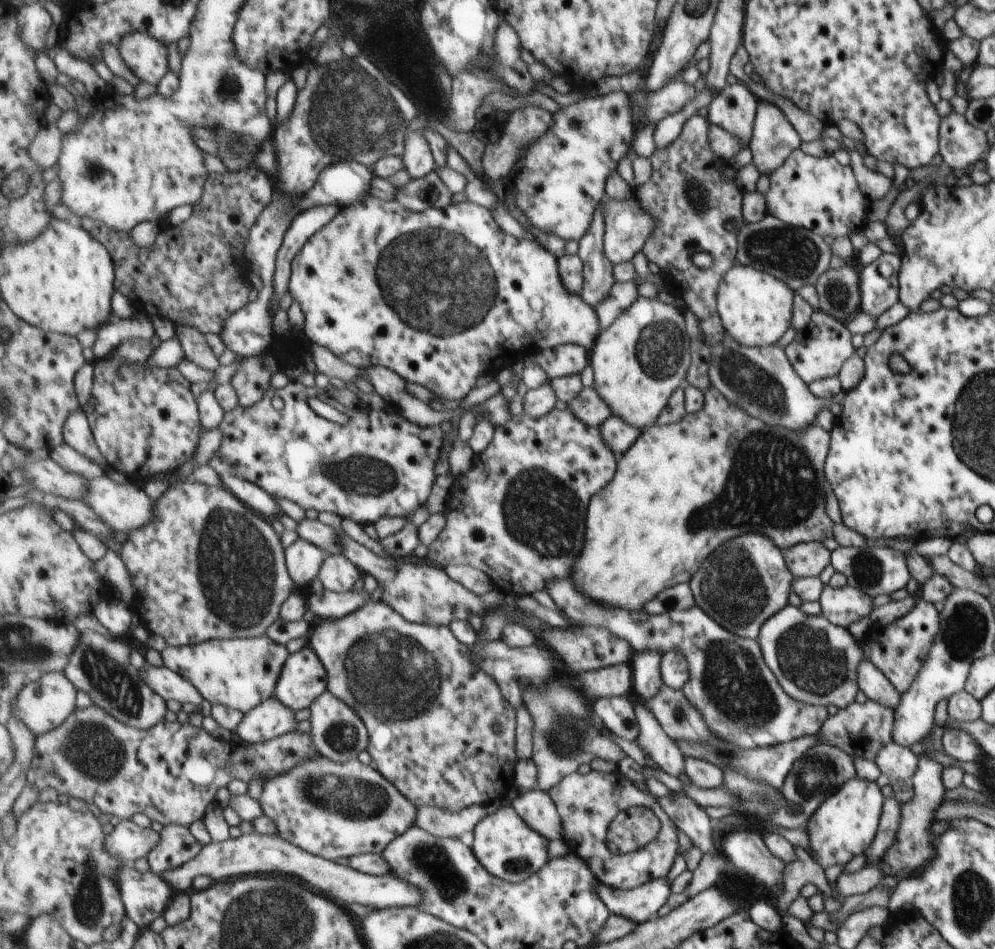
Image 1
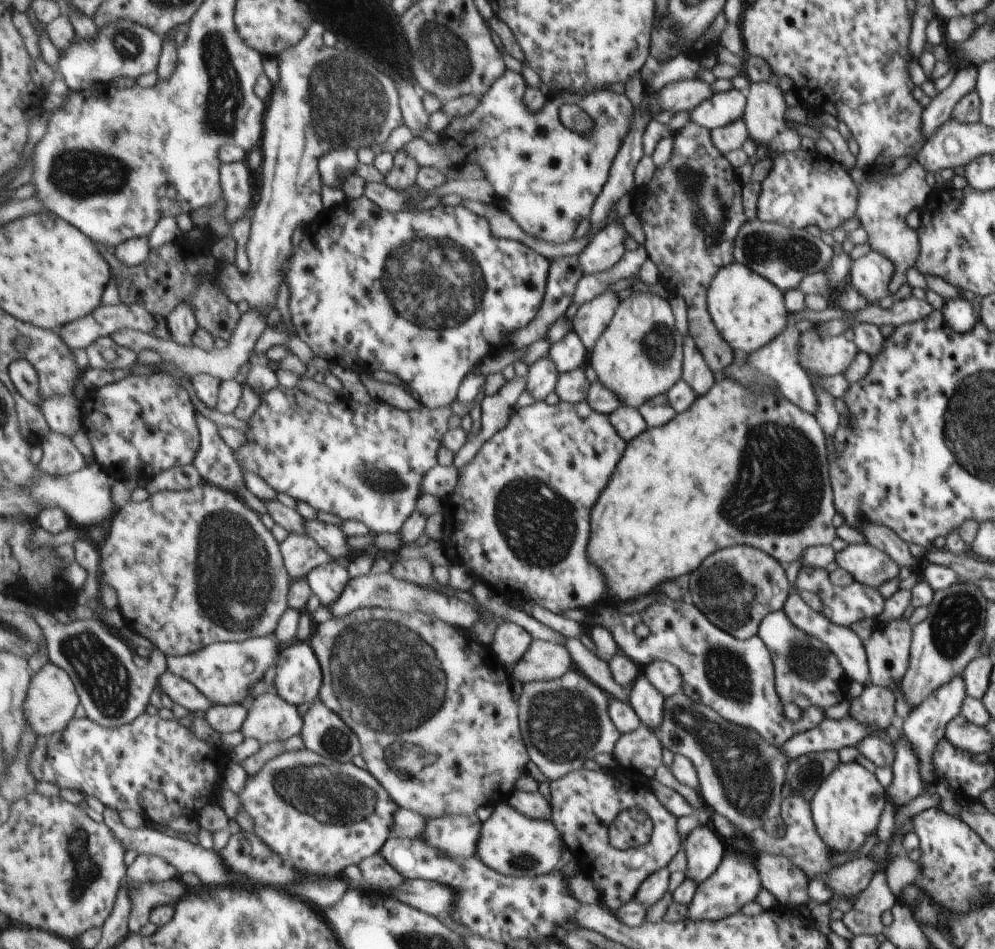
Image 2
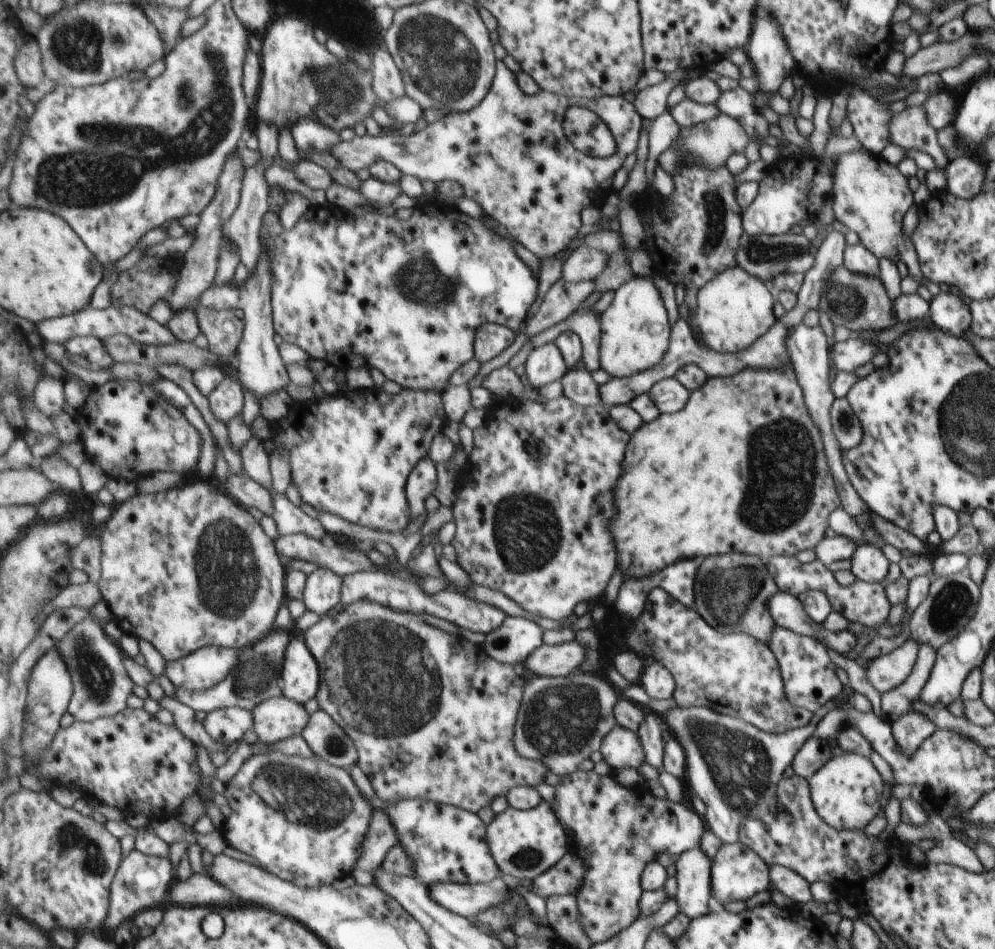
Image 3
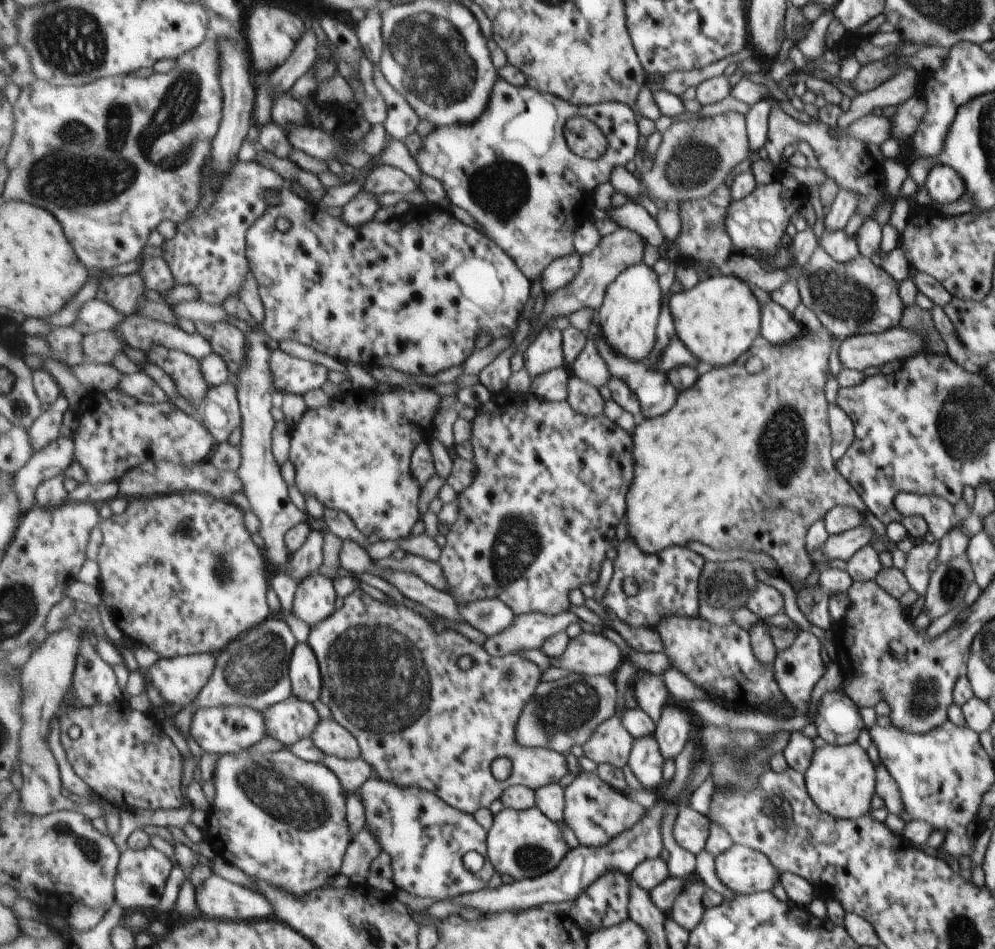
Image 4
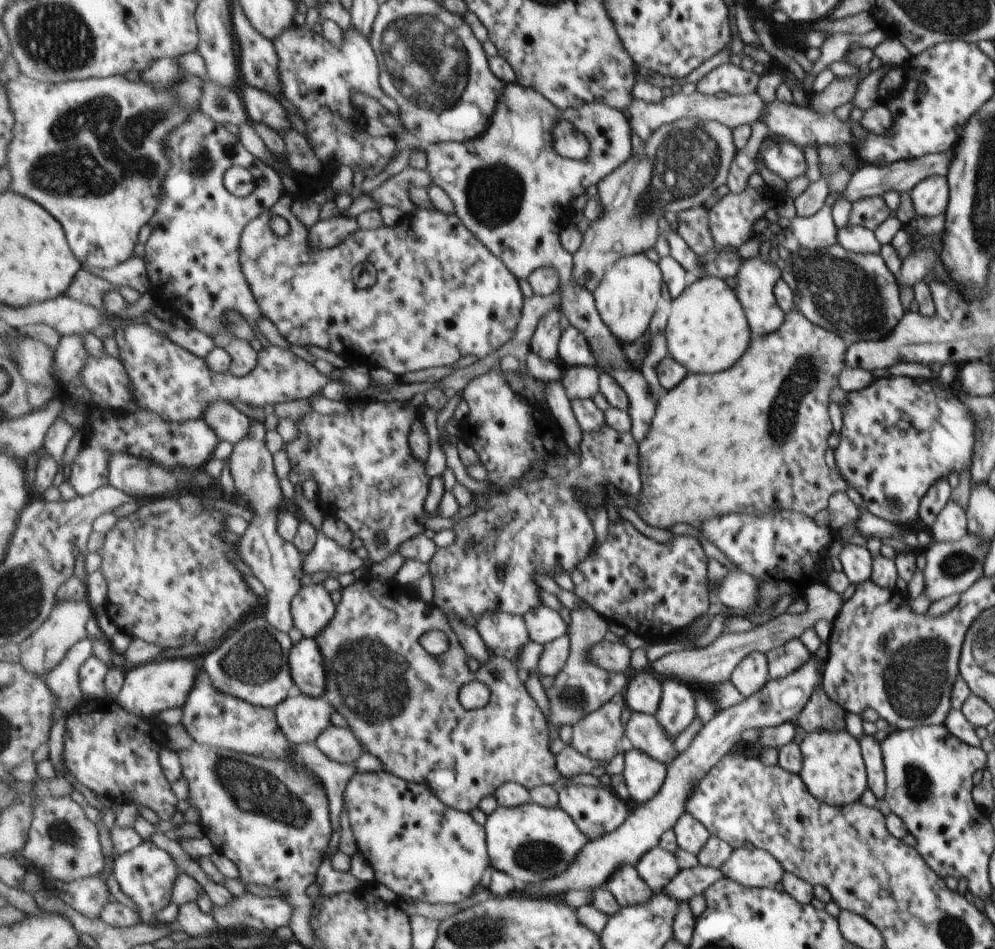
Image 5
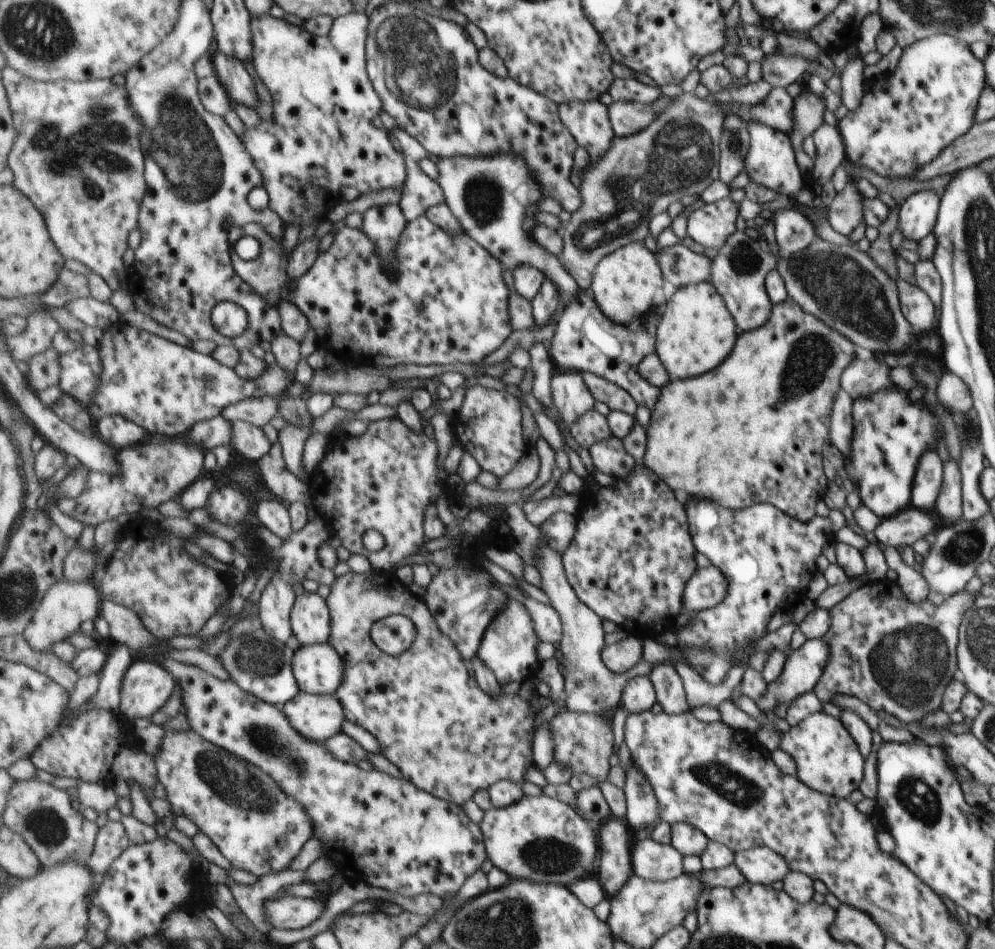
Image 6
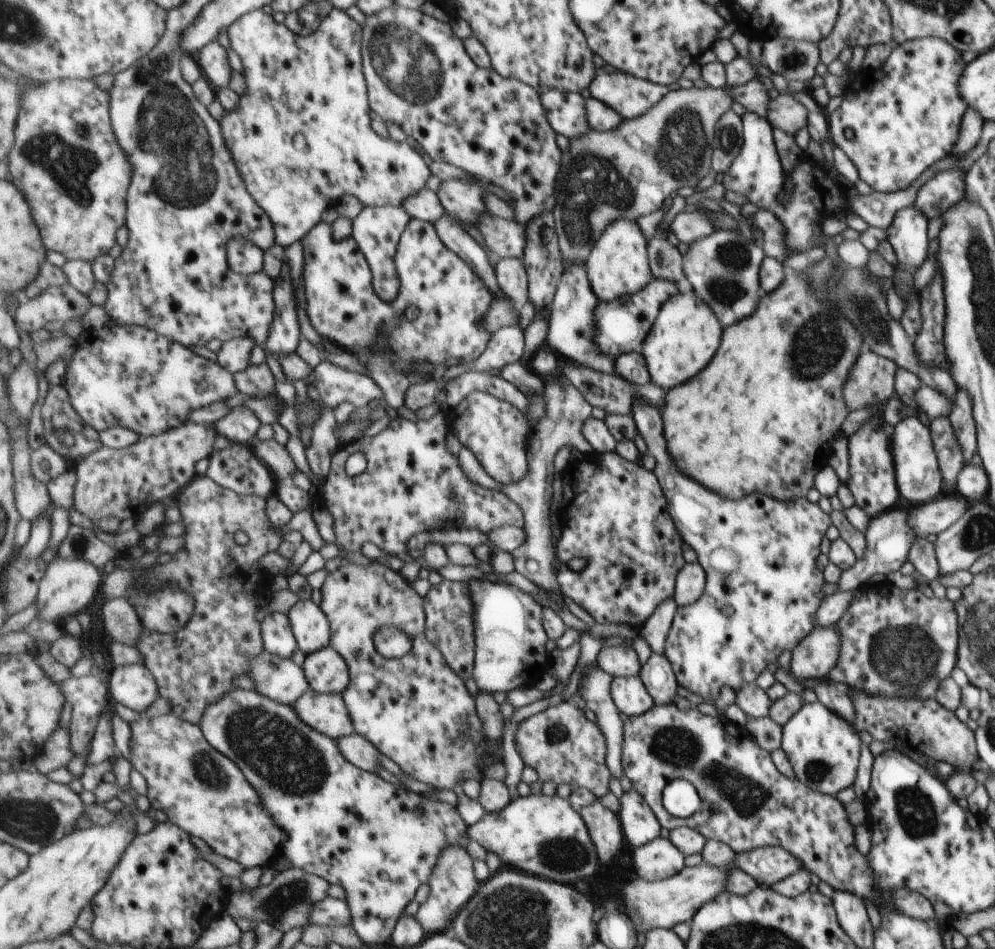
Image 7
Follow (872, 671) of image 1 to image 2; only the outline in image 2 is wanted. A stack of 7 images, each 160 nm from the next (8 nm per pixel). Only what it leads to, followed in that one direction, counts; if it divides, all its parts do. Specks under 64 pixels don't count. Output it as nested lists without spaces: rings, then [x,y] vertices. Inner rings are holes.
[[[793,591],[784,607],[781,609],[788,616],[788,619],[804,633],[816,637],[822,643],[828,645],[828,647],[835,653],[837,660],[844,667],[845,672],[848,673],[849,678],[855,682],[859,682],[862,686],[865,686],[865,681],[869,678],[868,664],[864,646],[862,640],[860,640],[848,626],[841,626],[832,623],[829,619],[826,619],[819,611],[809,608],[807,604],[801,600],[797,591]]]

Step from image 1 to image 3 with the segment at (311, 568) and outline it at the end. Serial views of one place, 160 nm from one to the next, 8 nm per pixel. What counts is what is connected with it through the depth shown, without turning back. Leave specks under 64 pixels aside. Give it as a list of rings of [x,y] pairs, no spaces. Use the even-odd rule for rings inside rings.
[[[303,533],[281,535],[276,543],[278,551],[287,561],[312,562],[317,567],[332,570],[342,577],[375,568],[384,570],[383,566],[375,567],[371,564],[367,553],[365,554],[363,551],[349,550],[341,545],[330,549],[323,544],[323,541]]]

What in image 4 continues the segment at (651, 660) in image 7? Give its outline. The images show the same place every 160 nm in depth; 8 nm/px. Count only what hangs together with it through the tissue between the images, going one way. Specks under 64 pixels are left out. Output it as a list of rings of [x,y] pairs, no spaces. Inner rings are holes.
[[[673,706],[663,708],[652,735],[664,760],[674,760],[684,750],[685,740],[691,734],[689,730],[691,730],[689,716],[681,708]]]

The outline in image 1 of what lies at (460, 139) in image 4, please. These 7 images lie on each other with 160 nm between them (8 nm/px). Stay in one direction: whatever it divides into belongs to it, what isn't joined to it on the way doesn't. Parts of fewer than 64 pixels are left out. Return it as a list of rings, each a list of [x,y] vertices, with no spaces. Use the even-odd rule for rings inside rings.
[[[612,92],[601,97],[581,100],[562,108],[553,116],[554,125],[550,131],[527,147],[528,153],[513,170],[516,174],[516,201],[537,228],[565,240],[580,241],[591,228],[597,207],[606,199],[605,184],[609,176],[617,170],[621,158],[633,148],[637,128],[632,119],[632,100],[626,92]]]

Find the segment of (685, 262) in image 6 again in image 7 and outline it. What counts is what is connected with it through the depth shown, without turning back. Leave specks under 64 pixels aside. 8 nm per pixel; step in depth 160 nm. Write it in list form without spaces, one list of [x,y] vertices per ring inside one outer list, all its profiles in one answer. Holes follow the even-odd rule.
[[[657,236],[648,239],[650,273],[653,279],[661,279],[676,284],[684,277],[682,255],[677,247]]]

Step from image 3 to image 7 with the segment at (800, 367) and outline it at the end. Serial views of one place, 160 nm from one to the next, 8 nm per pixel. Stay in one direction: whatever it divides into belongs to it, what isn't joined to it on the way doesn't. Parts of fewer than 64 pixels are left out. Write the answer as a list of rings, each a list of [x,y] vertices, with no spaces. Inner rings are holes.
[[[717,229],[709,236],[689,245],[686,253],[682,255],[682,271],[691,285],[691,291],[705,304],[708,304],[709,308],[712,308],[712,311],[716,313],[717,320],[724,327],[729,327],[756,311],[755,308],[761,300],[759,268],[765,256],[762,246],[757,246],[755,242],[744,238],[738,230]]]

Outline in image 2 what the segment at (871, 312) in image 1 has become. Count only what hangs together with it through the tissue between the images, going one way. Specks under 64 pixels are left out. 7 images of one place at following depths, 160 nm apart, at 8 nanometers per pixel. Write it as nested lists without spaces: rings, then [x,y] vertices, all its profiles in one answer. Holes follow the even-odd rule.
[[[870,251],[851,263],[848,270],[850,286],[868,303],[876,304],[891,295],[888,284],[895,270],[888,258]]]

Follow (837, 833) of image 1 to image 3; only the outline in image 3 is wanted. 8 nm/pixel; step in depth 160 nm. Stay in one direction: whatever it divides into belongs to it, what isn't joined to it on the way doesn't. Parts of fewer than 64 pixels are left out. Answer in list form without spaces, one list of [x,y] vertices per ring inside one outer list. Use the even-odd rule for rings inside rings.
[[[846,753],[833,756],[808,778],[811,799],[816,812],[829,826],[837,830],[863,831],[865,824],[879,812],[881,808],[881,792],[883,782],[867,757],[857,753]]]

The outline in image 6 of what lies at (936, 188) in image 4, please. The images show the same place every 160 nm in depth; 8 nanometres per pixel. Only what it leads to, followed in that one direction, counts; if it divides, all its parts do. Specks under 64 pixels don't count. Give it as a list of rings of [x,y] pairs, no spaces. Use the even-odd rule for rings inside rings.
[[[932,190],[907,196],[898,206],[898,228],[903,237],[917,242],[935,230],[939,206],[940,197]]]

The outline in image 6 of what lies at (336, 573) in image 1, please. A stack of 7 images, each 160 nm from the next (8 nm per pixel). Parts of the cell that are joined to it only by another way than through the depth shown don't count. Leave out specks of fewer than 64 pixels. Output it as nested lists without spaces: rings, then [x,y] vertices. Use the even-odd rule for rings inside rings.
[[[305,591],[296,598],[291,622],[301,646],[328,643],[332,638],[332,613],[328,601],[316,592]]]

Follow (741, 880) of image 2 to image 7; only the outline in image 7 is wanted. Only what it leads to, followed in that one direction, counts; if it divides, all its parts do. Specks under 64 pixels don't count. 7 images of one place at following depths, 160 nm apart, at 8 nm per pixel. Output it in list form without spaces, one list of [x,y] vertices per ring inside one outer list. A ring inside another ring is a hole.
[[[757,847],[752,851],[736,853],[734,864],[756,880],[756,884],[771,886],[797,872],[800,861],[781,847]]]

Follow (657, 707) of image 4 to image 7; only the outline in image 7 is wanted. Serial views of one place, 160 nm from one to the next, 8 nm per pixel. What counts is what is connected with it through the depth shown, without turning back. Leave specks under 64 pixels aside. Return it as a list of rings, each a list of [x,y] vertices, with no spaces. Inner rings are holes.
[[[640,675],[614,677],[612,695],[620,711],[629,717],[645,714],[655,704]]]

